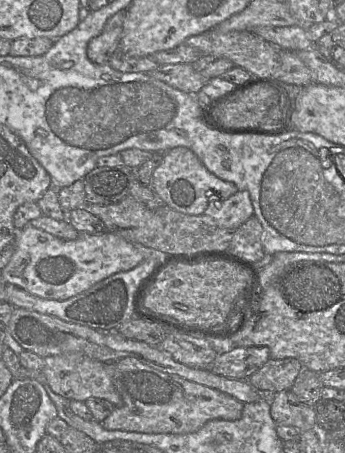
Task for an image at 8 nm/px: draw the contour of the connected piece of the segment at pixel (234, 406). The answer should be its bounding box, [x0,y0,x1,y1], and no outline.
[102,357,243,434]

